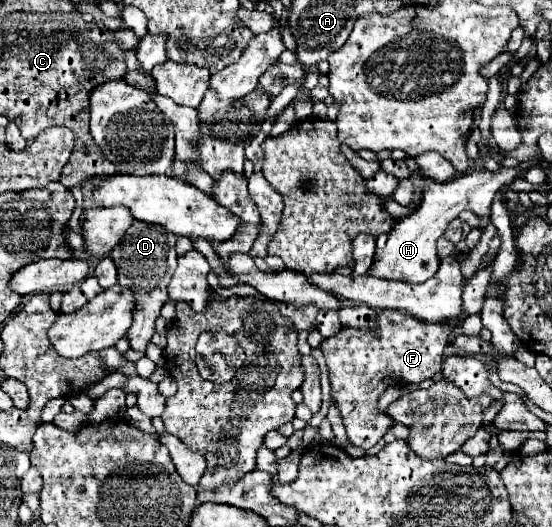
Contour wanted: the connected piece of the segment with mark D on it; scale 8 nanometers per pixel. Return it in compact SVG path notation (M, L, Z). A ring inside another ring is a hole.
M134 220L130 232L126 232L126 236L114 248L114 252L110 252L118 268L118 284L134 290L134 294L138 296L134 322L130 326L130 332L126 332L126 336L130 338L132 350L138 350L138 352L146 350L146 344L154 334L154 322L160 316L160 308L168 302L166 288L176 268L174 246L176 246L176 236L168 236L166 228L162 228L160 224L142 224Z

